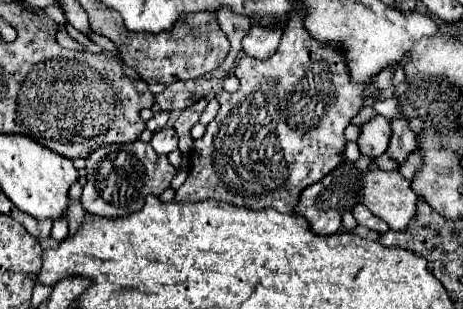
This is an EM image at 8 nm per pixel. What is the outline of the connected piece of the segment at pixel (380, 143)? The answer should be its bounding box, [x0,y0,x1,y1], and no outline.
[359,115,391,157]

